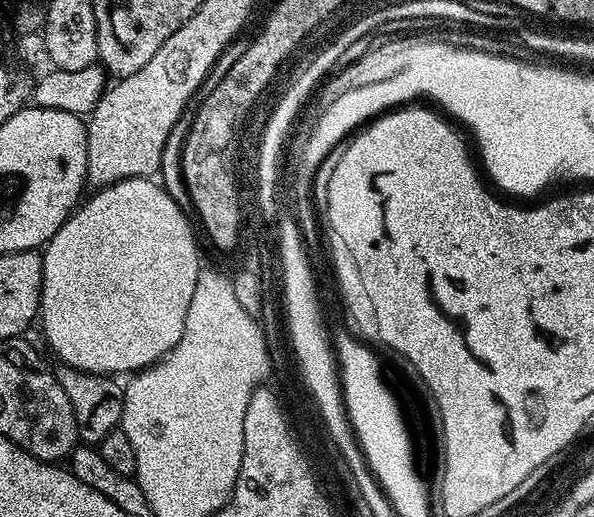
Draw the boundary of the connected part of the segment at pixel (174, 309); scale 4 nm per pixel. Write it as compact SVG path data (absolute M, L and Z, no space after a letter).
M140 176L127 178L105 188L96 189L93 197L82 199L77 207L70 212L63 226L51 237L43 249L43 286L41 287L41 311L39 325L49 348L61 359L60 363L67 368L78 368L80 372L93 372L97 376L129 372L136 374L142 368L156 364L161 357L177 345L179 338L183 338L187 310L191 306L191 294L195 294L195 282L199 265L197 265L197 240L193 237L193 228L185 217L185 212L157 185L153 178Z

